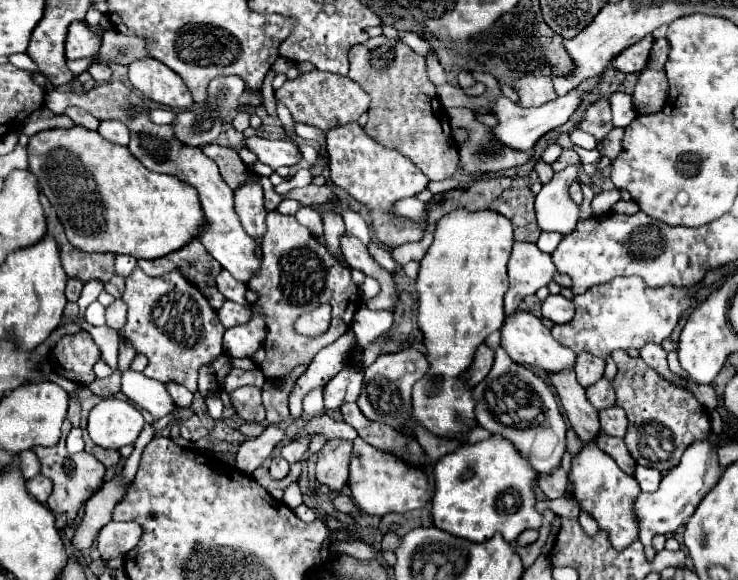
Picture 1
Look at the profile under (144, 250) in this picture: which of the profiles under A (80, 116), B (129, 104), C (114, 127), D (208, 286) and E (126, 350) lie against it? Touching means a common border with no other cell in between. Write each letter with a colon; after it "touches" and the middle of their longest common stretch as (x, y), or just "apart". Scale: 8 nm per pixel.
A: touches (86, 127)
B: touches (179, 180)
C: touches (110, 141)
D: touches (170, 252)
E: apart

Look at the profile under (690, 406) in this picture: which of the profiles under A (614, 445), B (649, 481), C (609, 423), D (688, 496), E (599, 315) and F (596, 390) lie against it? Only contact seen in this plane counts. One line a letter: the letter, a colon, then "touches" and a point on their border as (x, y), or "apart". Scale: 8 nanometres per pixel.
A: touches (629, 451)
B: touches (649, 467)
C: touches (625, 416)
D: touches (686, 450)
E: touches (617, 349)
F: touches (614, 393)

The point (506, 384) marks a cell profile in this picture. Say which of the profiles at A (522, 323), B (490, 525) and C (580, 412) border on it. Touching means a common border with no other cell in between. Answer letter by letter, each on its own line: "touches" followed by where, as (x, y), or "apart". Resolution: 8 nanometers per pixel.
A: touches (519, 363)
B: touches (518, 450)
C: touches (552, 387)

